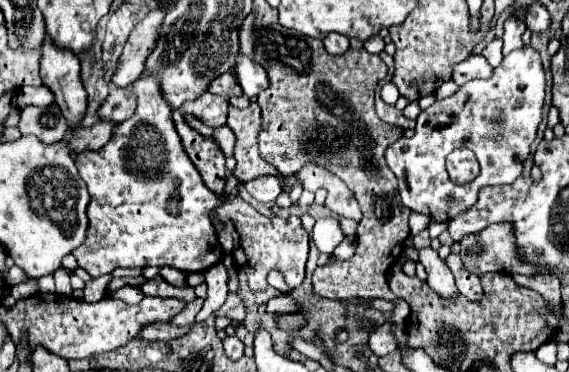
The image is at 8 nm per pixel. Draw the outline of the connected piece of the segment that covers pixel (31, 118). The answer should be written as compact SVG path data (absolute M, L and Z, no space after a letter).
M50 104L46 108L26 106L22 108L18 128L22 134L38 136L44 144L54 144L66 136L68 122L60 114L60 108L56 104Z

